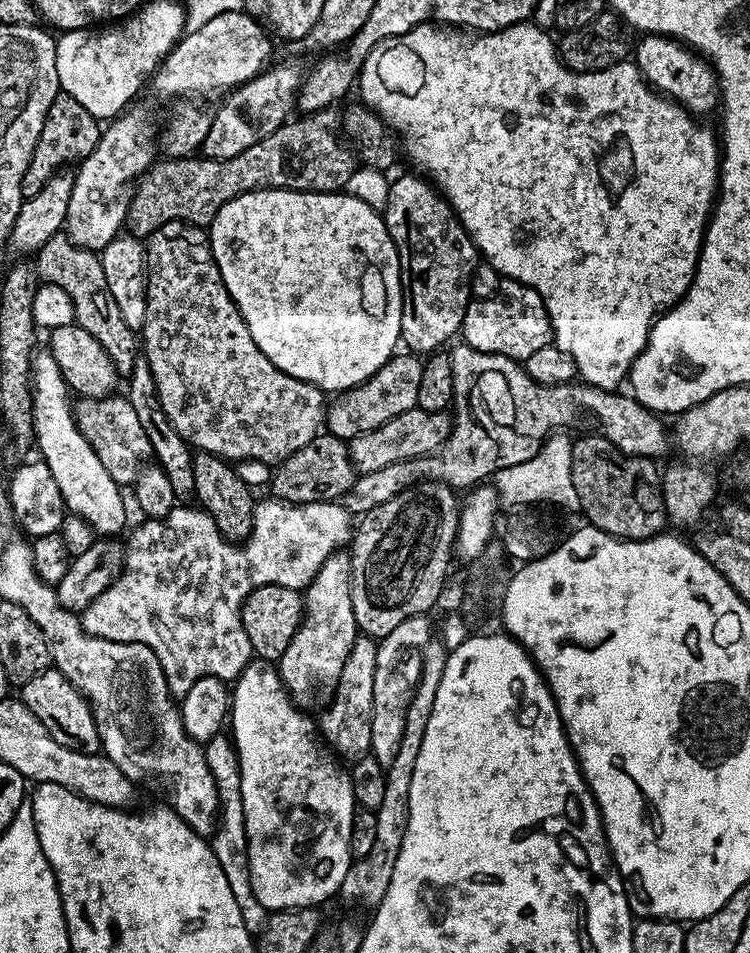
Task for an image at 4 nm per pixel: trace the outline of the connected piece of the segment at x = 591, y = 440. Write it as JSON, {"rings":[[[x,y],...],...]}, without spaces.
{"rings":[[[591,435],[572,441],[573,484],[580,503],[579,511],[588,519],[585,521],[620,540],[645,540],[663,533],[669,519],[664,510],[661,469],[656,469],[647,456],[627,456],[604,436]]]}

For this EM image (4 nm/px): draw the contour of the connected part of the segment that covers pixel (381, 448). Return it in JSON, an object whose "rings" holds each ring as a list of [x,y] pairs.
{"rings":[[[414,407],[406,410],[406,414],[398,414],[398,418],[390,418],[390,422],[374,430],[358,433],[348,441],[348,453],[357,473],[367,474],[374,470],[386,470],[386,466],[394,466],[394,462],[406,462],[439,453],[450,433],[452,416],[447,411],[427,412]]]}

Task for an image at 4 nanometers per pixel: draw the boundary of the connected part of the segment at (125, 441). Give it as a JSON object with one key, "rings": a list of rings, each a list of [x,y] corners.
{"rings":[[[120,394],[103,396],[100,400],[79,399],[73,407],[77,433],[88,442],[103,475],[116,486],[135,483],[140,469],[153,455],[149,439],[142,429],[132,404]]]}

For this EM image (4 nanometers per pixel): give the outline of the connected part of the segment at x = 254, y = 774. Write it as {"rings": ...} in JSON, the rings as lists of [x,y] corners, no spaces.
{"rings":[[[252,660],[233,683],[232,694],[232,741],[239,760],[241,772],[242,802],[245,812],[245,834],[248,839],[250,882],[253,886],[254,896],[267,910],[282,912],[285,910],[299,910],[301,908],[315,908],[323,905],[323,900],[335,897],[342,886],[342,878],[346,878],[346,870],[354,862],[350,850],[350,834],[352,833],[352,819],[358,807],[352,789],[352,777],[339,764],[341,761],[326,747],[323,739],[317,732],[317,723],[302,712],[285,690],[279,671],[269,661]]]}

